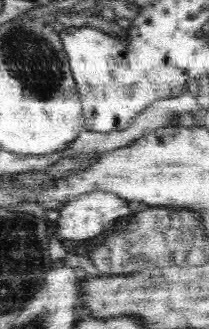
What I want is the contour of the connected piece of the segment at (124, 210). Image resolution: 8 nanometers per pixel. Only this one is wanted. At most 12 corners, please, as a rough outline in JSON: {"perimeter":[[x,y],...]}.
{"perimeter":[[114,193],[75,196],[59,210],[58,232],[89,240],[133,213]]}

